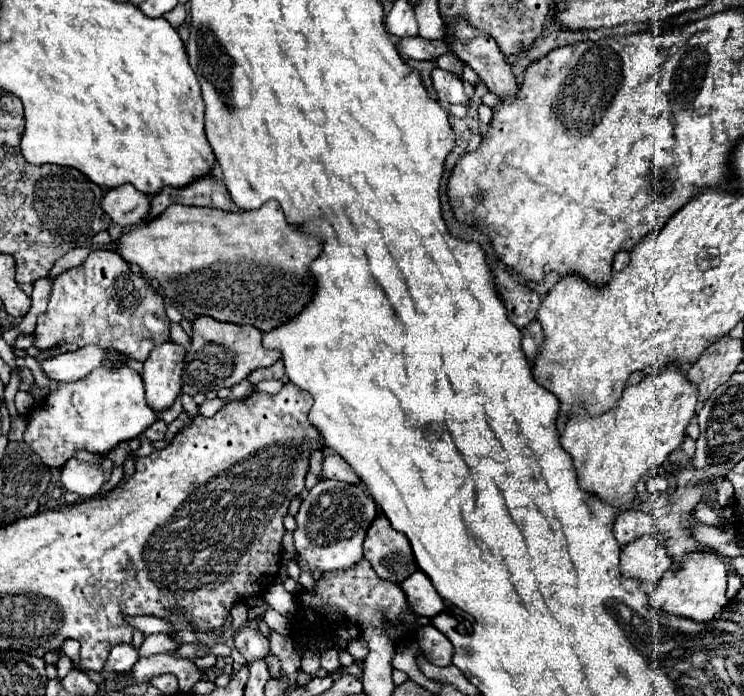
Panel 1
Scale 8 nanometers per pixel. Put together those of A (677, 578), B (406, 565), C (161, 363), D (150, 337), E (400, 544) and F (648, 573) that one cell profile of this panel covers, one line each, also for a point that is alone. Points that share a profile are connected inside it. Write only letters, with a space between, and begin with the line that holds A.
A
B E
C
D
F

